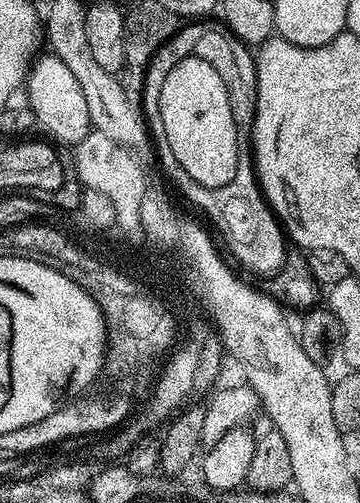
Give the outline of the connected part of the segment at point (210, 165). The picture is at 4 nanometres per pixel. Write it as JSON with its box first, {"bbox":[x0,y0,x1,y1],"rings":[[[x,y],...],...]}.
{"bbox":[160,55,242,189],"rings":[[[195,55],[182,59],[166,77],[160,105],[165,141],[183,170],[204,189],[225,186],[238,169],[242,137],[234,127],[225,84],[218,71]]]}

